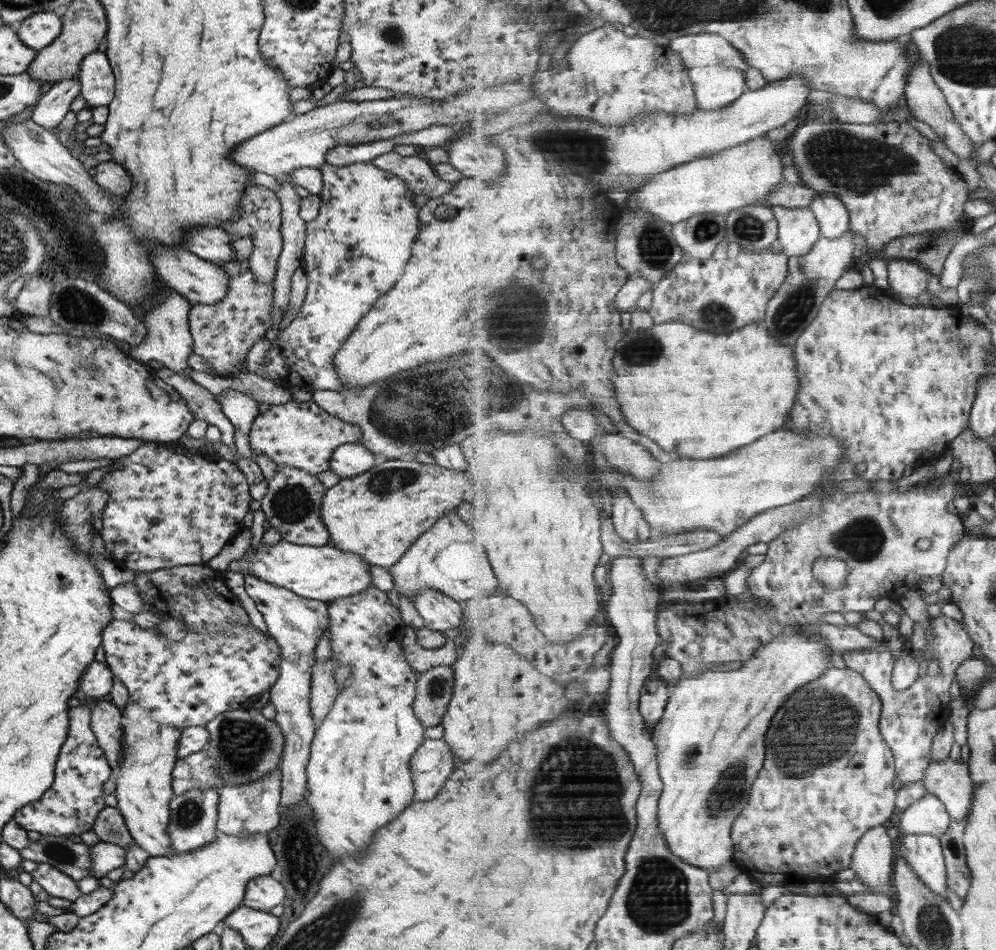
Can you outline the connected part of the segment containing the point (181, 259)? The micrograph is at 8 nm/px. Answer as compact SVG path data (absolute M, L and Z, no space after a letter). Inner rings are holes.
M155 245L149 252L150 263L154 266L156 276L165 286L178 292L187 301L199 304L216 303L224 297L229 276L211 261L206 261L188 252L183 247L162 247Z

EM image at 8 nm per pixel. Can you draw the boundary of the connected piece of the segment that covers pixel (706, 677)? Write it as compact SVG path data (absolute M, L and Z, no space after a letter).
M796 632L795 634L782 634L777 639L772 640L769 644L761 647L756 651L756 655L747 662L741 662L739 669L733 671L708 671L698 673L694 676L686 676L681 679L673 691L672 696L668 700L665 714L663 718L651 728L651 736L653 742L656 744L658 750L658 759L660 764L660 775L664 782L664 789L662 796L659 799L658 806L658 819L660 820L661 830L664 832L664 837L669 841L669 848L672 849L677 856L683 860L688 861L689 864L700 866L711 870L711 868L719 868L724 864L733 862L734 855L736 854L736 844L732 839L732 828L735 819L741 814L741 811L747 807L749 802L749 792L753 788L753 782L757 780L763 762L765 762L765 734L771 726L773 716L779 712L779 708L785 704L785 700L799 690L801 686L812 683L820 678L825 671L829 670L830 662L828 658L833 654L831 646L824 643L820 636L809 636L806 632Z

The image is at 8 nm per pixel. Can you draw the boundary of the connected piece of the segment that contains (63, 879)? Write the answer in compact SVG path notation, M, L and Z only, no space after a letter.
M37 863L30 876L51 897L65 899L71 903L79 898L80 892L76 887L76 881L50 864Z

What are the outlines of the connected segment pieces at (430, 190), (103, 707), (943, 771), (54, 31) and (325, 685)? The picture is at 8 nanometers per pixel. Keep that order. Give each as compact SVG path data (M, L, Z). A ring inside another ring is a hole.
M395 151L386 152L370 160L381 170L397 175L412 194L433 198L444 195L452 183L441 180L431 167L431 163L416 156L401 156Z
M97 698L90 708L90 729L112 770L118 765L123 747L120 714L120 709L107 698Z
M949 756L942 761L933 761L927 767L924 778L925 786L929 793L938 796L947 807L953 819L965 823L968 819L973 802L973 780L969 774L969 764Z
M52 11L37 12L20 21L16 34L26 47L37 52L60 36L61 21Z
M332 654L329 661L325 661L325 663L314 661L312 664L308 703L310 715L315 725L327 716L332 702L338 693L338 688L332 677L333 669L337 666L338 664L332 658Z

